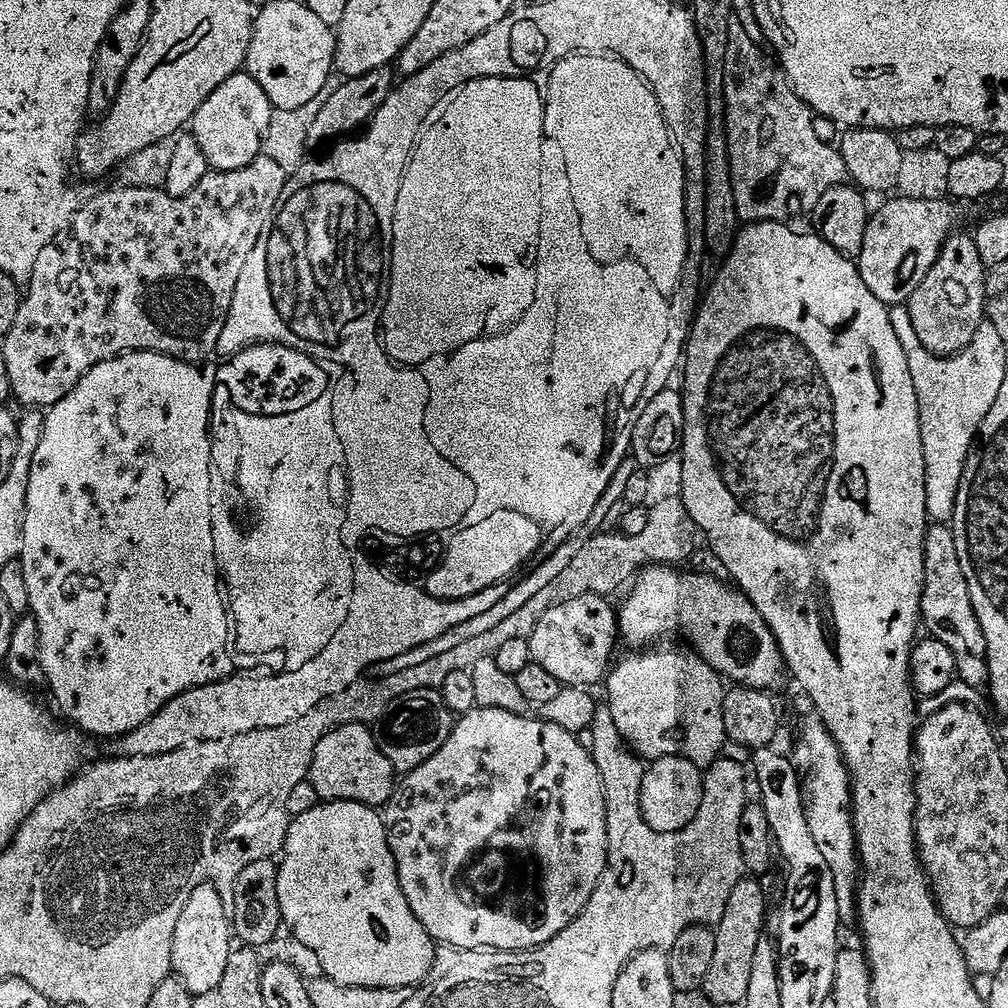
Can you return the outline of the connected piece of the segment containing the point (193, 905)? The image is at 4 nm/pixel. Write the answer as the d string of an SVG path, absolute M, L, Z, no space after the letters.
M193 894L182 907L177 928L170 932L172 938L171 971L191 990L193 997L203 998L206 990L218 986L225 973L227 959L234 955L232 940L234 928L226 915L222 898L215 894Z

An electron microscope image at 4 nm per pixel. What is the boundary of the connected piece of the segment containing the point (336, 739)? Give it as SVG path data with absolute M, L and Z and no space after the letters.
M340 722L331 727L317 743L312 754L310 784L316 787L317 797L325 801L357 800L360 804L387 804L398 783L397 769L392 759L380 748L373 729L364 724Z

